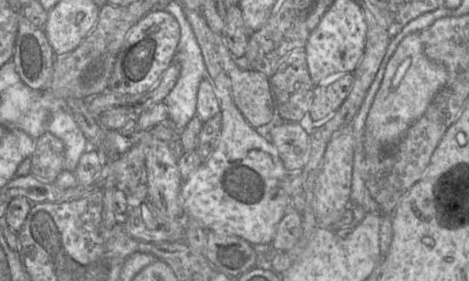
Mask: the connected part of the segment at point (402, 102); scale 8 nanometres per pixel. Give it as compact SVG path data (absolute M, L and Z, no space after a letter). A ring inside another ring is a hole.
M419 32L405 37L387 63L383 80L369 110L364 131L365 154L379 157L393 147L425 113L446 80L446 68L425 55Z

